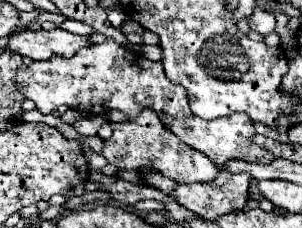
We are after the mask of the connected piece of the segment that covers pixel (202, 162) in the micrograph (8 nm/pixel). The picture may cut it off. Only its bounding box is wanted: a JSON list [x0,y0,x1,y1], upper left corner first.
[103,109,217,183]

